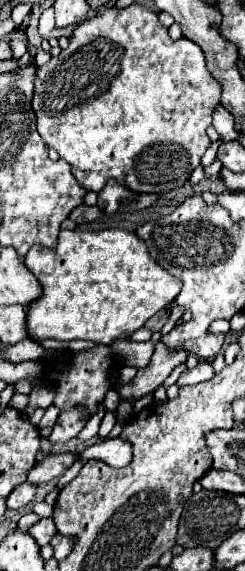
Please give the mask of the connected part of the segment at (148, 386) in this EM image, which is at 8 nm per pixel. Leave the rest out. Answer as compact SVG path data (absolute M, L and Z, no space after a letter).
M157 342L155 354L145 368L139 368L137 376L119 390L121 400L139 400L145 394L153 392L157 386L165 382L171 370L183 364L189 358L189 352L183 348L167 348L163 342Z

